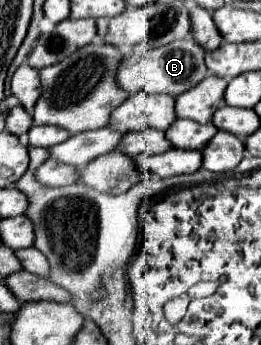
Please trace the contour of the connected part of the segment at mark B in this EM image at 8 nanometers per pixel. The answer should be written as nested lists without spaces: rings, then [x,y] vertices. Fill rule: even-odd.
[[[183,38],[183,40],[175,40],[161,48],[153,48],[149,52],[145,52],[143,56],[139,56],[139,54],[125,56],[119,66],[119,72],[117,72],[117,84],[123,90],[127,90],[129,94],[145,90],[149,94],[165,92],[165,94],[179,96],[179,94],[187,92],[189,88],[197,86],[205,76],[207,76],[205,50],[199,50],[199,46],[195,46],[195,42],[191,42],[191,38]]]

